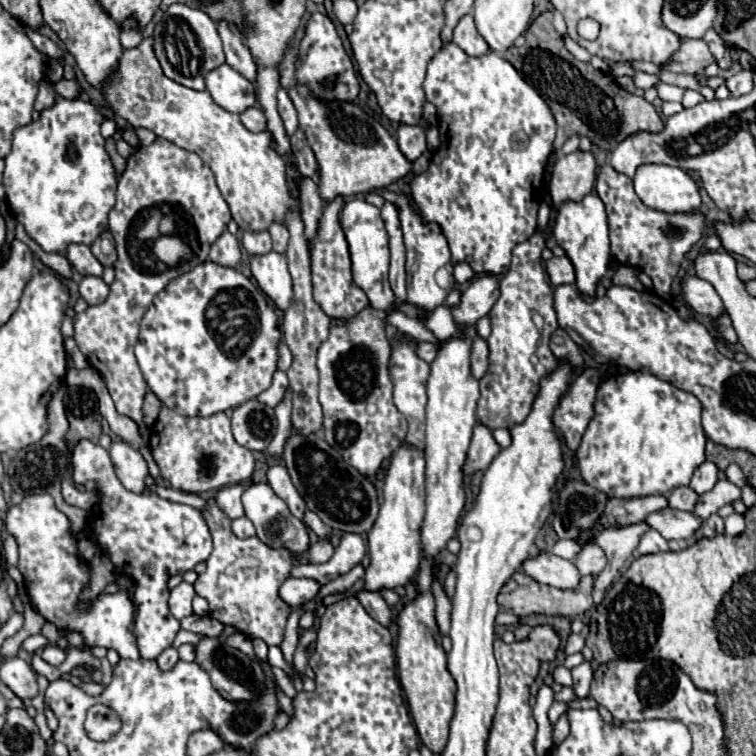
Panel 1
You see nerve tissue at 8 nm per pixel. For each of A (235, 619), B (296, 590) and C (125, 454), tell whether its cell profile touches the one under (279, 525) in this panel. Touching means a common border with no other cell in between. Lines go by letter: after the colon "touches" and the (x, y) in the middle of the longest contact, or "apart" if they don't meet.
A: touches (274, 547)
B: apart
C: apart

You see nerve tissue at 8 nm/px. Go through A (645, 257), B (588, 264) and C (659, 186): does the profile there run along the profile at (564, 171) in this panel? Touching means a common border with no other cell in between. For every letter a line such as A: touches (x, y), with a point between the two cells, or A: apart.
A: touches (595, 179)
B: touches (574, 201)
C: apart

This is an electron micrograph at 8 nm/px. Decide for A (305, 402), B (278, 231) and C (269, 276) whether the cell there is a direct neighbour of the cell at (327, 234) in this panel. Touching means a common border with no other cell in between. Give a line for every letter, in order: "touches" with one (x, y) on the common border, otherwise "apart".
A: touches (312, 287)
B: apart
C: apart

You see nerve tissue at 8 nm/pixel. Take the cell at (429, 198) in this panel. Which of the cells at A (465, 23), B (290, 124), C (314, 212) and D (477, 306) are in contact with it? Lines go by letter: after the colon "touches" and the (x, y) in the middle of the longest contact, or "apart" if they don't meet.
A: touches (467, 53)
B: apart
C: apart
D: touches (488, 273)

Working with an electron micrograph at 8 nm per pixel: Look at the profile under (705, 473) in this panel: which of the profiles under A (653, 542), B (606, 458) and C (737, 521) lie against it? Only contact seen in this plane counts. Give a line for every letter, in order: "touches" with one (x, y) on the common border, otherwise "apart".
A: apart
B: touches (695, 470)
C: apart

